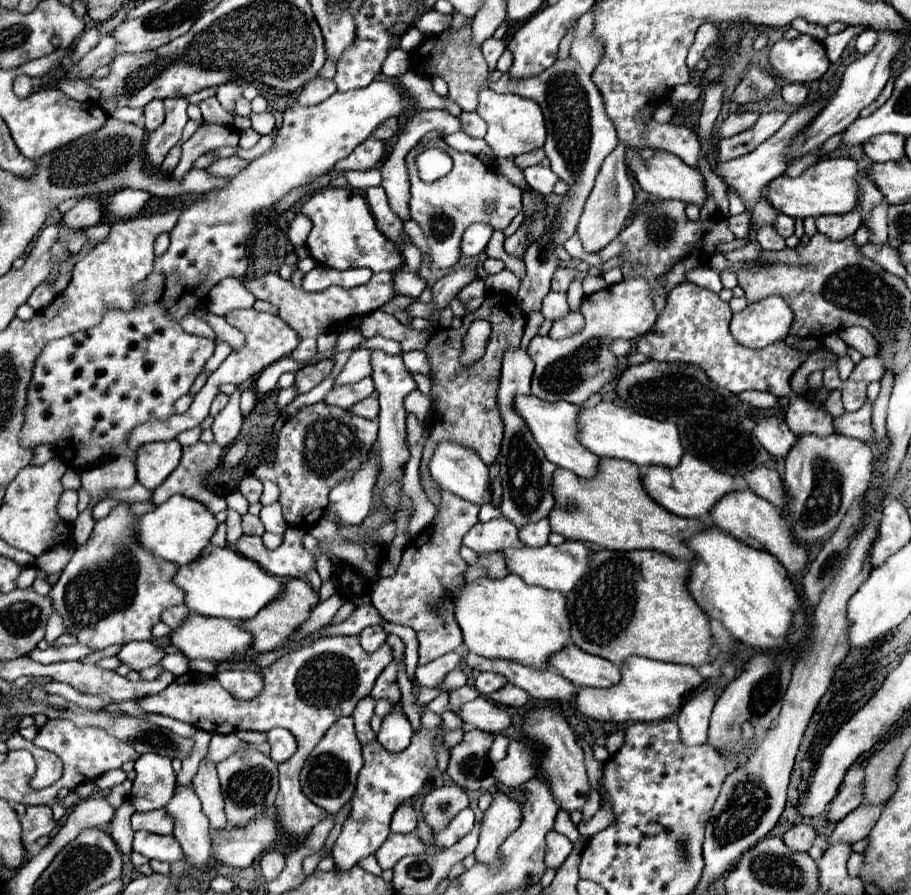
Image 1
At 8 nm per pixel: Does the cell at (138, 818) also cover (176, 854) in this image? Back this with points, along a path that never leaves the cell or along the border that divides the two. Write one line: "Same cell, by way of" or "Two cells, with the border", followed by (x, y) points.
Two cells, with the border (134, 832), (145, 830), (149, 831), (149, 833), (156, 833), (157, 835), (173, 834)

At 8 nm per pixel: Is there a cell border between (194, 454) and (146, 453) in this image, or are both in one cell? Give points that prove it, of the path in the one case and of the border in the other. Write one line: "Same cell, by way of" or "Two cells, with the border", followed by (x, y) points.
Two cells, with the border (152, 492), (157, 487), (160, 487), (167, 480), (167, 477), (179, 466), (182, 457), (182, 446)

